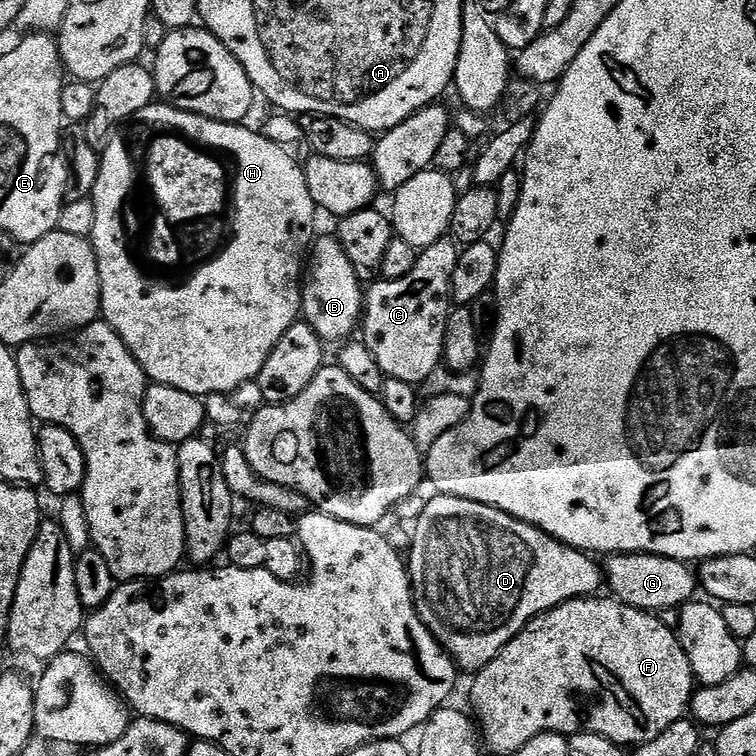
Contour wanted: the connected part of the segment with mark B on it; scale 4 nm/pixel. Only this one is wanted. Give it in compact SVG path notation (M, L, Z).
M319 235L313 241L301 287L301 315L320 339L334 344L349 339L363 317L362 282L357 278L353 264L333 235Z

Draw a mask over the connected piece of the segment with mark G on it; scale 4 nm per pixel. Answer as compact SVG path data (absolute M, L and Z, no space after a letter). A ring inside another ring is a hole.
M617 552L603 561L602 576L611 595L621 604L628 604L643 612L665 614L673 608L679 610L698 592L698 576L687 563L665 556L645 552ZM696 592L696 593L695 593Z

